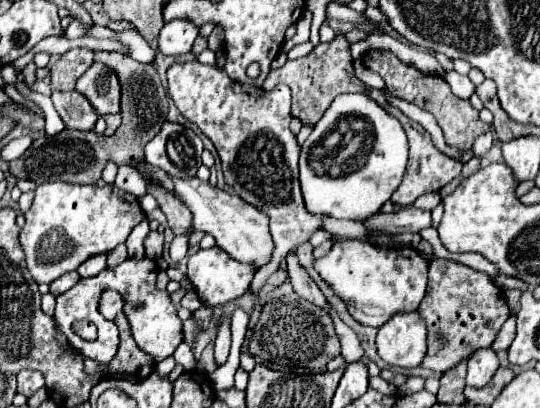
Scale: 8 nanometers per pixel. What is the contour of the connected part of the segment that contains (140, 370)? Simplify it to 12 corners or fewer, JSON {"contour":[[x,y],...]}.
{"contour":[[124,313],[119,349],[109,363],[83,355],[85,373],[101,379],[143,381],[155,369],[155,357],[139,349]]}

